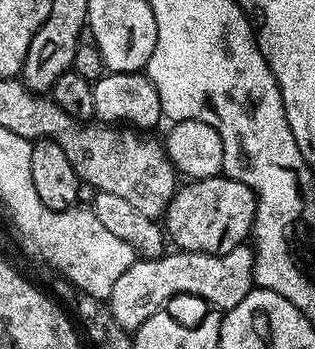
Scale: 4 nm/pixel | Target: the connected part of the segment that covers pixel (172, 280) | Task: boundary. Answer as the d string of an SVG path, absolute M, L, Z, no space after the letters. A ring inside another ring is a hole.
M246 243L235 247L235 251L227 251L227 255L169 251L163 257L134 260L133 265L119 275L115 287L111 287L111 295L107 299L110 313L119 327L136 331L151 319L151 315L162 312L168 306L165 304L180 293L190 293L217 311L235 307L243 303L245 296L255 287L253 254L252 244Z

